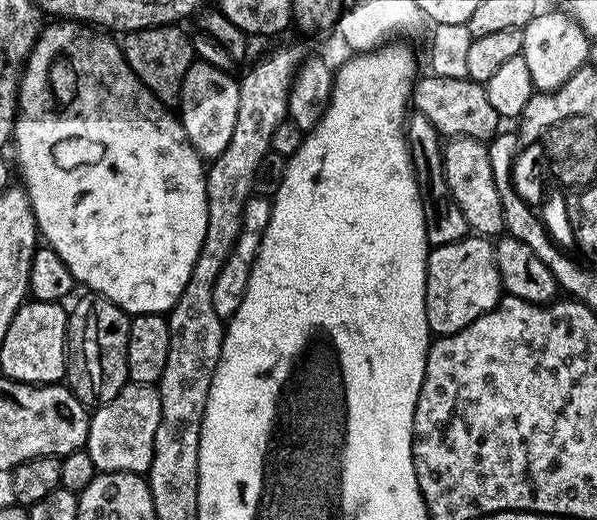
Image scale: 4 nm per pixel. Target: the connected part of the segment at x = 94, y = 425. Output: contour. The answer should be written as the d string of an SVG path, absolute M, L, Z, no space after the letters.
M127 383L112 401L91 414L85 448L95 470L141 475L149 472L159 423L160 397L157 388L149 384Z

